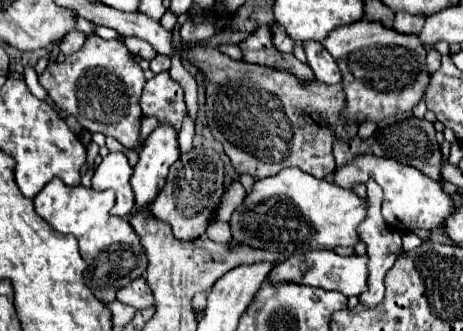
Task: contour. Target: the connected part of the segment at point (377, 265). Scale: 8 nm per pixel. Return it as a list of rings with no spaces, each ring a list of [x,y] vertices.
[[[369,199],[369,211],[365,223],[361,225],[361,239],[367,245],[369,255],[369,291],[359,295],[361,305],[375,307],[383,301],[385,287],[383,277],[393,267],[395,259],[401,255],[401,232],[391,229],[379,211],[379,205]]]

